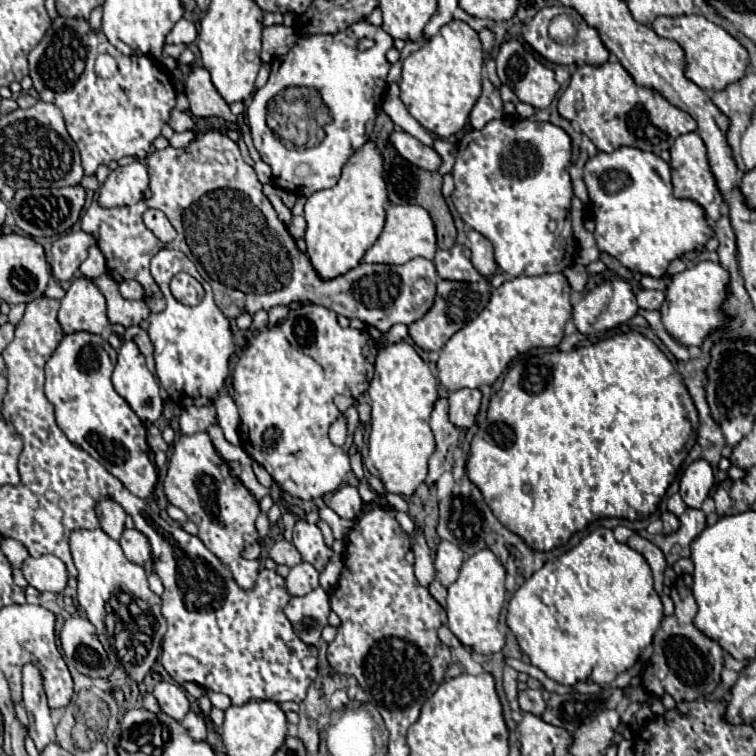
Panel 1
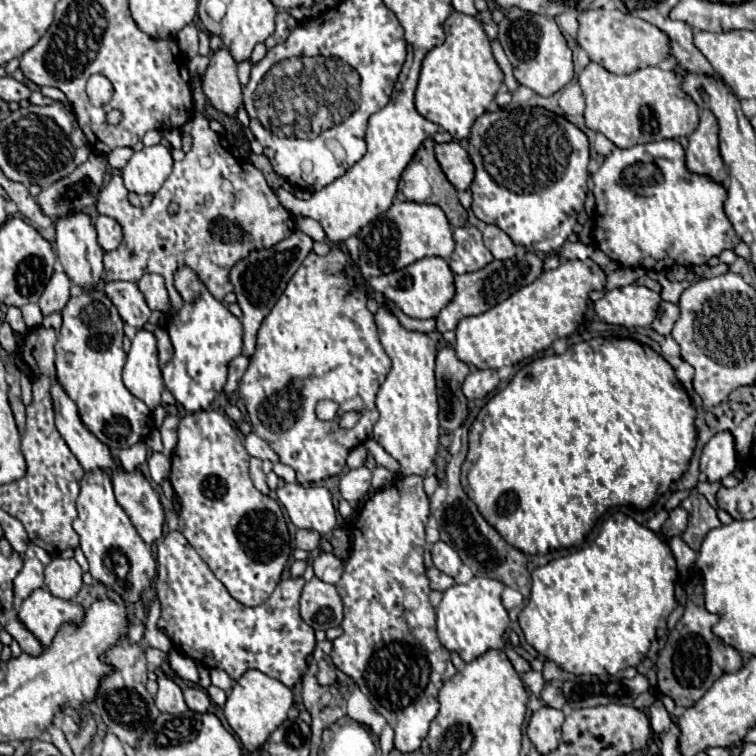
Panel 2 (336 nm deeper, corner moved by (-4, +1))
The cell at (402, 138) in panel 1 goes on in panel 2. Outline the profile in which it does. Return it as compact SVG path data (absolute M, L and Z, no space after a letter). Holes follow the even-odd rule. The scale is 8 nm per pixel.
M444 142L434 146L436 160L456 190L468 190L474 178L474 166L468 152L458 142Z

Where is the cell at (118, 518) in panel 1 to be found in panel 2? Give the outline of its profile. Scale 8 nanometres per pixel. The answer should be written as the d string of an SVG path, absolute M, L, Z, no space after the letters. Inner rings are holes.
M58 382L56 386L52 386L52 394L56 394L56 428L66 440L72 454L78 458L80 466L86 472L116 468L114 456L110 454L108 446L104 446L94 434L88 432L78 416L76 404L66 396Z

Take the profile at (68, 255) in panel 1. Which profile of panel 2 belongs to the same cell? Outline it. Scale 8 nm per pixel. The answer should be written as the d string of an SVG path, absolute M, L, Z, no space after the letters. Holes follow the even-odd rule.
M54 272L38 302L42 314L60 312L68 300L70 300L70 280L64 272Z

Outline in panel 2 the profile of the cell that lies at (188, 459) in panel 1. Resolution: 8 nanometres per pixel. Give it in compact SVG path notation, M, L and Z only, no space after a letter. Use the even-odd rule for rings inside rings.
M216 410L186 414L178 424L178 444L172 454L170 484L180 502L180 532L210 566L214 576L226 586L230 596L244 606L264 604L280 582L290 556L290 534L282 508L270 496L258 492L248 476L248 452L244 450L230 418Z

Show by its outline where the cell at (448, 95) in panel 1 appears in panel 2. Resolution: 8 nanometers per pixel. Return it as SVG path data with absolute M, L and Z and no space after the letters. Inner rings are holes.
M454 10L444 22L444 34L444 44L432 48L422 62L416 88L416 110L460 142L470 134L474 120L482 116L494 100L494 94L502 84L502 70L498 68L488 36L476 18Z

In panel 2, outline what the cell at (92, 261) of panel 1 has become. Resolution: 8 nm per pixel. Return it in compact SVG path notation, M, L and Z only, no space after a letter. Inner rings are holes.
M98 216L94 226L98 232L98 244L102 246L104 252L112 252L120 246L122 230L120 230L120 224L116 220L112 220L108 216Z

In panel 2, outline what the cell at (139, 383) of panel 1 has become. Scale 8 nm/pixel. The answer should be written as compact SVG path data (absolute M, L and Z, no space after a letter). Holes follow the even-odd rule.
M138 330L124 364L124 384L150 410L160 404L164 380L158 366L156 338L148 330Z

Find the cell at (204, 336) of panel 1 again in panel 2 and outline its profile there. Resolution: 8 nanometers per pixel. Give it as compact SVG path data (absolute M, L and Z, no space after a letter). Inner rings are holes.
M180 266L174 272L174 286L184 300L184 308L174 312L168 320L168 334L174 346L174 356L162 368L164 384L184 410L208 410L212 400L224 390L230 360L242 352L242 322L228 310L226 304L210 294L198 274L188 266ZM194 294L200 294L196 304Z

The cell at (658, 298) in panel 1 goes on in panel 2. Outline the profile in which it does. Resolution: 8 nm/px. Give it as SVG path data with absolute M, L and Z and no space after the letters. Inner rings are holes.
M660 302L656 320L652 322L652 328L654 328L658 334L668 336L678 316L680 316L680 312L678 312L678 306L676 306L676 304L672 304L672 302Z

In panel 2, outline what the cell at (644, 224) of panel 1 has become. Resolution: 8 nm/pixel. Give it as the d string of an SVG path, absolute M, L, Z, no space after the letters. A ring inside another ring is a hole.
M676 140L636 144L628 150L614 148L610 156L606 156L600 170L592 174L592 182L592 192L596 198L594 240L596 246L620 266L640 266L646 270L654 270L658 262L660 270L674 264L696 266L706 264L712 256L718 256L722 250L734 248L740 242L722 210L726 188L712 182L710 178L690 174L684 164L684 148Z

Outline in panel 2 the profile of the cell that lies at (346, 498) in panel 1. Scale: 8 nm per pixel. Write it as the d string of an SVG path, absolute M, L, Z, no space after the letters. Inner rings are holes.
M366 466L348 470L340 478L340 494L342 494L342 498L346 502L350 502L350 504L358 502L362 496L368 494L368 490L370 490L370 478L372 478L372 472Z

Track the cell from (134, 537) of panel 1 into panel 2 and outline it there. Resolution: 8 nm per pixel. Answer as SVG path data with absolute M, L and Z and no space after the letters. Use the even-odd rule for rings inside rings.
M116 468L112 472L112 484L116 502L128 514L138 536L148 546L152 546L162 536L164 524L164 510L158 500L158 494L138 470L126 474L122 468Z

